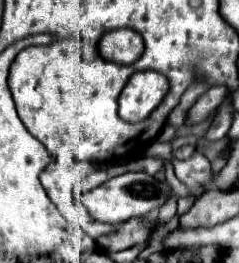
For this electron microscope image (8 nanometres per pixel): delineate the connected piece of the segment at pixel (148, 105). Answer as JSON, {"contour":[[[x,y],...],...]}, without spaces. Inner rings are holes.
{"contour":[[[147,69],[131,75],[119,97],[119,115],[129,121],[145,121],[165,99],[169,91],[169,81],[163,73]]]}

